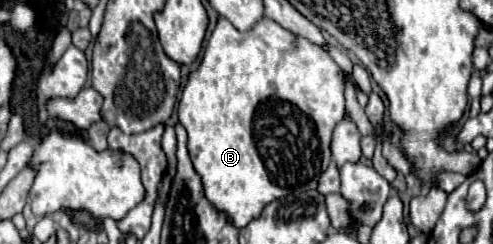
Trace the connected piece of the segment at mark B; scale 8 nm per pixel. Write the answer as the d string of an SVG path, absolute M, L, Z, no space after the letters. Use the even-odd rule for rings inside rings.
M263 16L259 22L255 22L255 26L251 30L239 32L231 22L225 22L225 18L217 18L217 26L215 26L215 30L213 30L213 34L211 34L211 38L205 46L203 60L201 60L199 68L189 74L187 84L183 86L181 100L179 100L179 122L187 130L189 156L191 156L191 162L193 162L197 174L203 178L203 188L205 188L207 200L211 204L215 204L219 210L227 212L231 216L231 222L237 228L243 228L243 226L247 226L247 222L251 218L257 218L261 214L261 210L263 210L263 206L267 206L267 202L273 202L275 198L281 198L281 196L287 196L287 194L293 194L295 190L315 190L319 174L323 170L327 170L329 160L331 160L329 144L331 144L333 128L345 116L343 88L345 88L345 76L343 76L341 68L331 60L331 56L321 46L317 46L317 44L309 42L307 38L301 38L301 36L285 30L275 20Z

